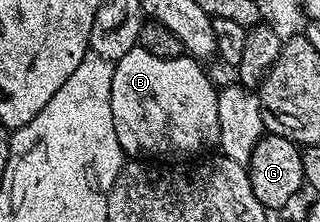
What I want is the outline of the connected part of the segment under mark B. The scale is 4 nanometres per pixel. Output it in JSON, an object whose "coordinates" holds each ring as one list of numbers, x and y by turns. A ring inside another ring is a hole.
{"coordinates":[[140,47,127,51,123,59,119,59,113,66,113,78,111,79,111,119,115,119,115,135,119,135,119,147,129,159,189,159,200,154,204,145,216,146,219,142,219,103,217,95,218,86,213,86,208,75,201,70,202,62,189,55,177,58,159,58,151,55,150,51]]}

